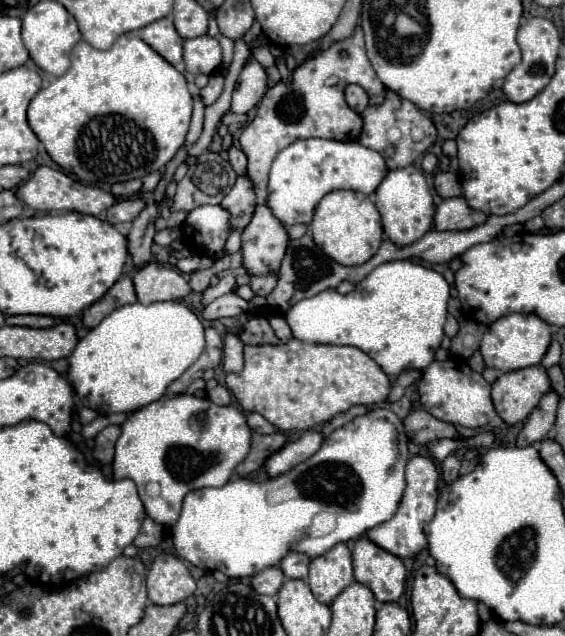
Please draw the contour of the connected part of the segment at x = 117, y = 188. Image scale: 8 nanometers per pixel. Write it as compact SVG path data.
M132 179L128 183L114 183L112 185L112 193L114 195L122 195L122 197L132 197L132 195L136 195L140 191L140 187L142 187L142 181L140 179Z

